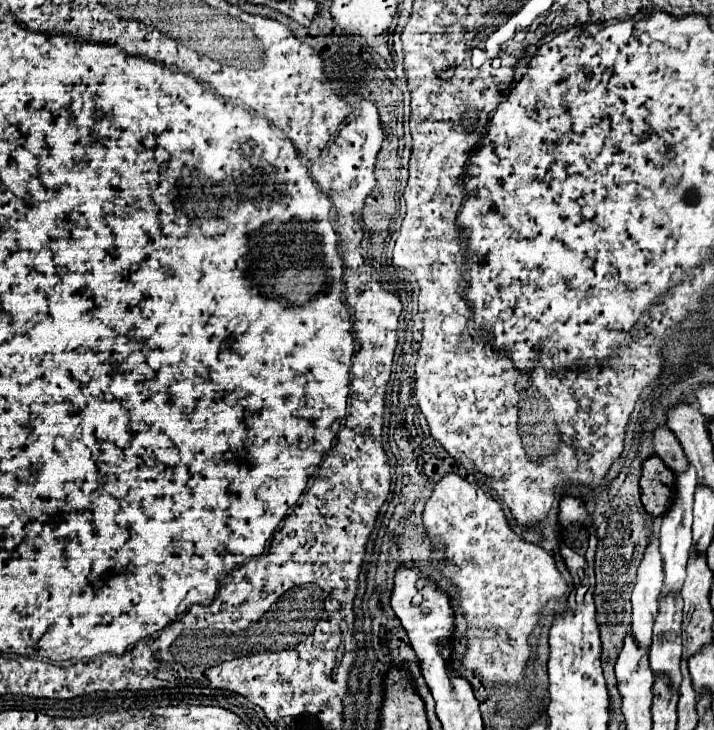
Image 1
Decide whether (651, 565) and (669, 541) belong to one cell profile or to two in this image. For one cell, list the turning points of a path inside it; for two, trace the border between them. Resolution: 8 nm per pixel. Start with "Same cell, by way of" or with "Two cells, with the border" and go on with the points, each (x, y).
Two cells, with the border (658, 536), (659, 550), (661, 553), (661, 560), (663, 563), (664, 572), (664, 582), (662, 583), (660, 593), (661, 598)

